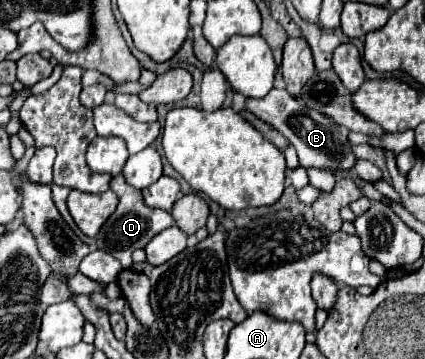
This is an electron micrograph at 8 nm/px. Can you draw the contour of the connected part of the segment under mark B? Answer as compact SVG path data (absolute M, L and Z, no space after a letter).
M273 88L265 98L259 100L249 98L247 110L251 110L257 118L271 124L275 130L279 130L295 146L299 156L299 166L303 168L323 168L329 172L337 172L337 170L351 170L353 162L357 162L355 154L351 152L347 134L343 136L335 122L331 122L325 114L303 106L287 90Z

